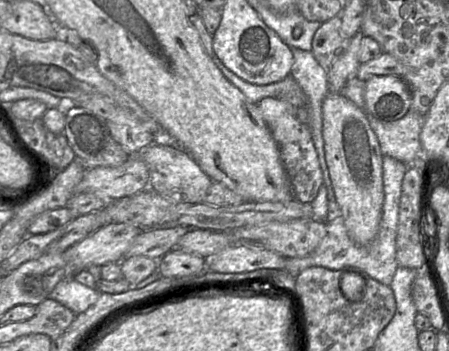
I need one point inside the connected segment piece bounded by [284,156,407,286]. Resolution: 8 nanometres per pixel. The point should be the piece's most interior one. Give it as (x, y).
(336, 251)

